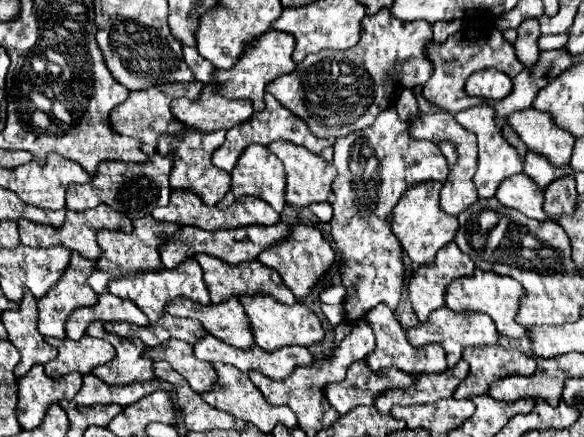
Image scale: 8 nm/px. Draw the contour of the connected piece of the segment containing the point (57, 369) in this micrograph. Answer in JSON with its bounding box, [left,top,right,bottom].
[44,336,116,378]

